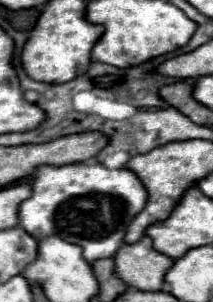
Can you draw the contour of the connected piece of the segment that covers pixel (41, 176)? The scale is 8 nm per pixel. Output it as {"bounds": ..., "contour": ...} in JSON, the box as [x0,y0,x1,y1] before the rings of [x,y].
{"bounds":[18,162,146,262],"contour":[[[78,162],[68,166],[38,166],[30,180],[32,194],[18,206],[18,220],[20,226],[34,238],[46,238],[46,236],[60,236],[66,242],[78,244],[82,248],[82,256],[88,262],[100,260],[100,258],[112,258],[116,250],[124,242],[124,234],[132,218],[146,206],[146,188],[138,180],[138,176],[132,170],[120,168],[120,170],[108,170],[98,162]]]}

